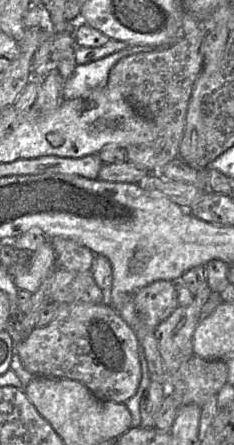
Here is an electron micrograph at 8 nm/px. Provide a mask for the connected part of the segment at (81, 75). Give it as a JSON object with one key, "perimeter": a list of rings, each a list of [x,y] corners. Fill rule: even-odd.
{"perimeter":[[[130,46],[90,64],[77,65],[63,84],[63,99],[88,96],[93,91],[105,88],[111,68],[120,59],[151,49],[148,46]]]}

